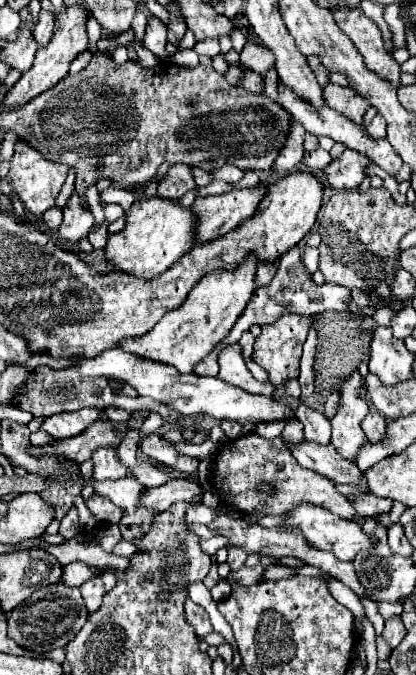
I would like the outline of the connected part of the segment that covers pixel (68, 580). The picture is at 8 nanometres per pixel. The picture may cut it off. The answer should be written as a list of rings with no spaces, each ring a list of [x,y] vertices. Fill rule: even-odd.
[[[72,562],[72,564],[64,566],[64,574],[62,574],[60,582],[64,582],[66,586],[80,586],[90,576],[92,576],[92,568],[88,568],[84,562]]]

